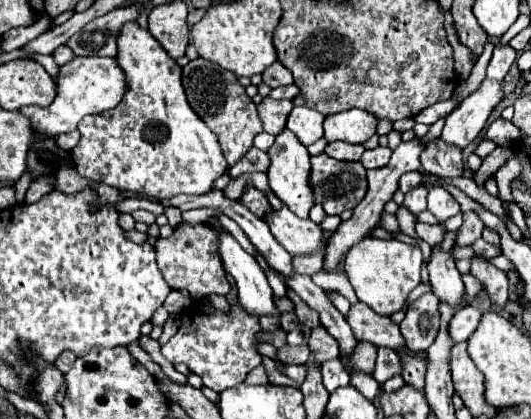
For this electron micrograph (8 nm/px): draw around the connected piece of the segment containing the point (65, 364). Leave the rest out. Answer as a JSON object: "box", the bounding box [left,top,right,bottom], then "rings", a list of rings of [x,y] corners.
{"box":[55,350,76,374],"rings":[[[66,350],[65,352],[61,353],[59,358],[55,361],[55,365],[63,374],[66,374],[72,367],[76,360],[76,355],[70,351]]]}

